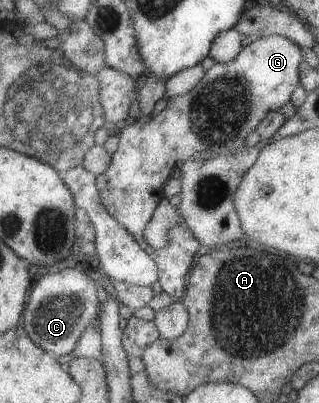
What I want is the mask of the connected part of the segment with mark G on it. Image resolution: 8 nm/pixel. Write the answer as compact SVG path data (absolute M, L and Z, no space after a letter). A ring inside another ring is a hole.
M272 34L262 36L242 48L240 55L231 62L215 62L204 74L201 82L189 92L178 97L171 97L166 107L157 115L148 119L138 119L124 127L120 134L119 145L113 153L113 162L106 173L97 176L103 204L106 209L119 219L135 236L138 243L153 256L159 267L159 282L163 291L180 300L185 296L189 284L190 269L194 265L196 253L200 251L201 241L190 231L185 223L174 227L168 233L168 245L156 249L145 238L145 229L152 221L156 208L164 199L164 185L170 179L174 167L180 167L186 160L201 161L214 159L216 156L234 155L246 143L248 135L256 131L260 122L269 111L280 110L292 99L292 93L301 85L300 65L302 65L301 47L289 37Z

